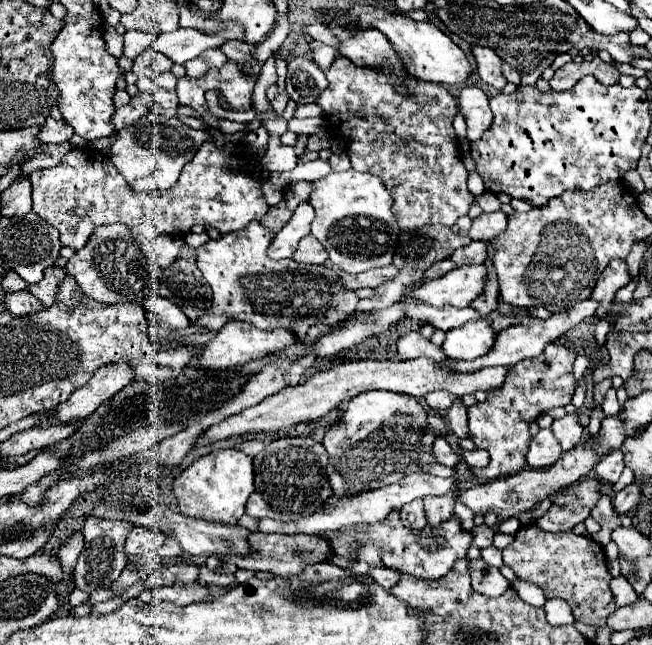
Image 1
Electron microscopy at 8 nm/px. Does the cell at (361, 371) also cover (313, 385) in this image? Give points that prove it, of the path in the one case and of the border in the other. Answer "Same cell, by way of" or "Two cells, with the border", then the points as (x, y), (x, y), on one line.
Same cell, by way of (338, 385)

